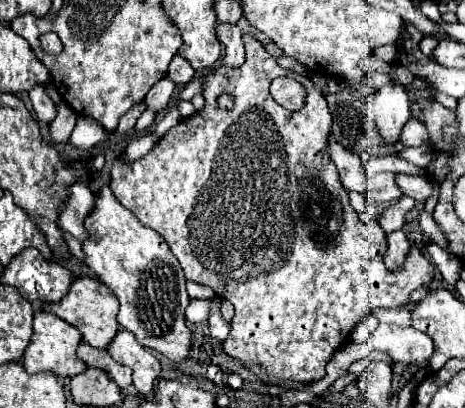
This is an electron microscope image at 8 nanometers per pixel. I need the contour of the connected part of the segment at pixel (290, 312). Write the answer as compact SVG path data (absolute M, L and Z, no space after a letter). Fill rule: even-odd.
M244 34L244 46L246 46L246 62L242 64L242 68L228 70L228 68L220 66L220 68L208 72L208 76L206 76L206 92L202 92L202 96L206 98L204 110L196 112L194 116L190 116L186 120L180 120L174 128L170 128L158 140L154 150L148 152L146 156L134 160L130 164L126 164L124 152L120 156L116 156L114 166L112 166L110 188L112 188L112 194L116 196L116 200L124 208L128 208L142 224L154 228L168 242L170 250L174 252L174 256L178 258L178 262L180 262L180 266L184 270L186 280L210 286L216 292L218 298L230 300L234 304L234 318L230 320L230 334L222 342L222 350L230 358L240 360L242 366L252 370L252 374L260 382L270 382L270 384L276 384L276 386L288 386L290 382L314 382L314 380L324 378L326 362L334 356L334 352L340 346L344 346L344 344L348 344L352 340L356 324L366 318L368 310L372 310L372 308L400 308L400 306L404 306L408 302L408 296L414 290L432 284L432 280L436 278L436 270L430 264L430 260L422 254L422 250L418 250L414 246L408 250L406 260L404 260L404 264L398 270L388 270L386 268L386 264L384 264L384 254L388 250L386 233L378 222L369 224L360 222L356 210L350 206L350 200L348 200L346 190L344 190L344 186L342 186L342 182L338 178L338 172L334 170L334 162L330 162L330 158L326 158L326 138L328 138L330 128L332 128L332 116L330 116L328 104L324 100L324 94L316 90L316 86L310 80L310 76L294 74L294 72L284 70L282 66L278 66L278 62L252 36ZM276 76L294 78L294 80L298 80L306 88L306 106L300 112L290 112L286 108L280 108L280 104L274 102L274 98L270 96L268 88L270 88L270 82ZM220 94L230 94L234 98L232 110L222 110L218 106L218 96Z

